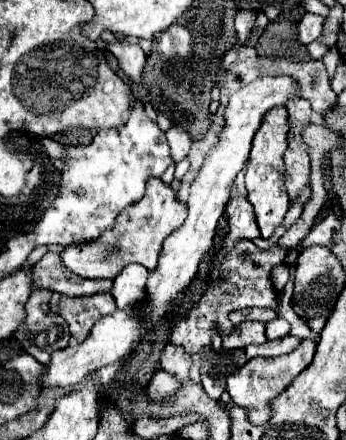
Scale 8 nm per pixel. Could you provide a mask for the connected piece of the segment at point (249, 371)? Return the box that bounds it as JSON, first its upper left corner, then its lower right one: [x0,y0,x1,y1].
[226,340,316,424]

